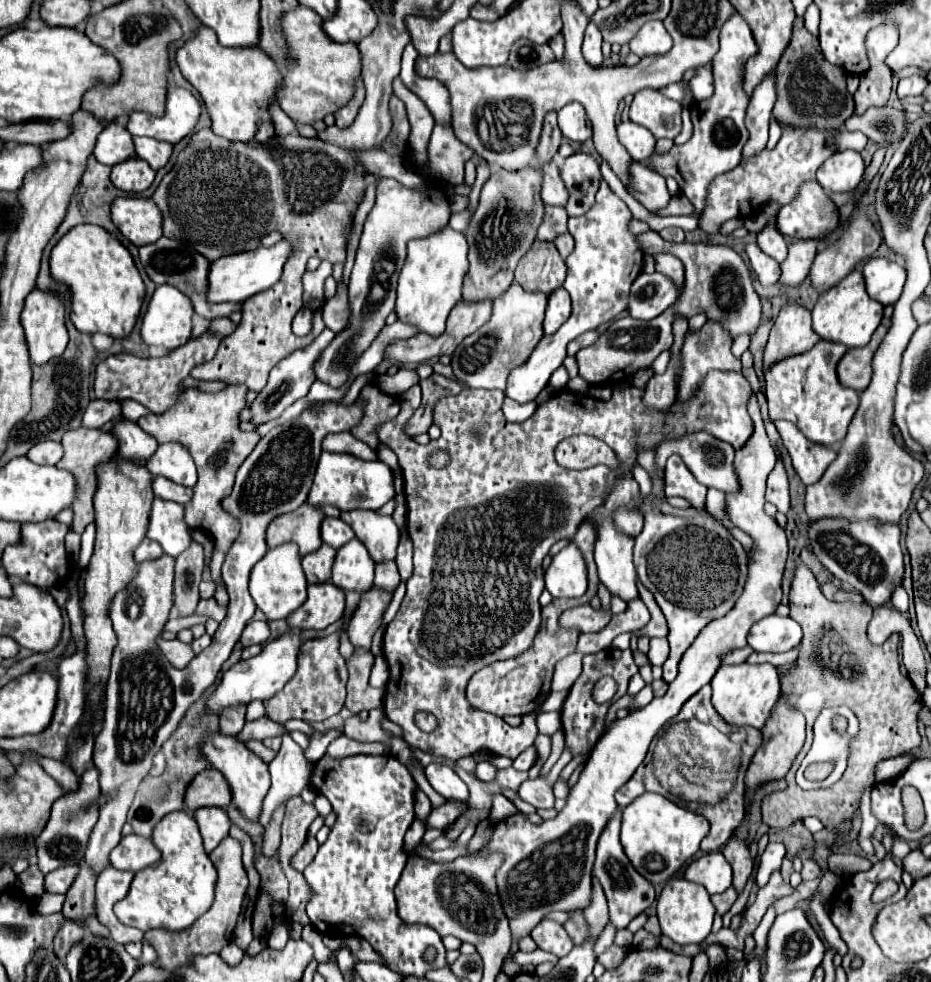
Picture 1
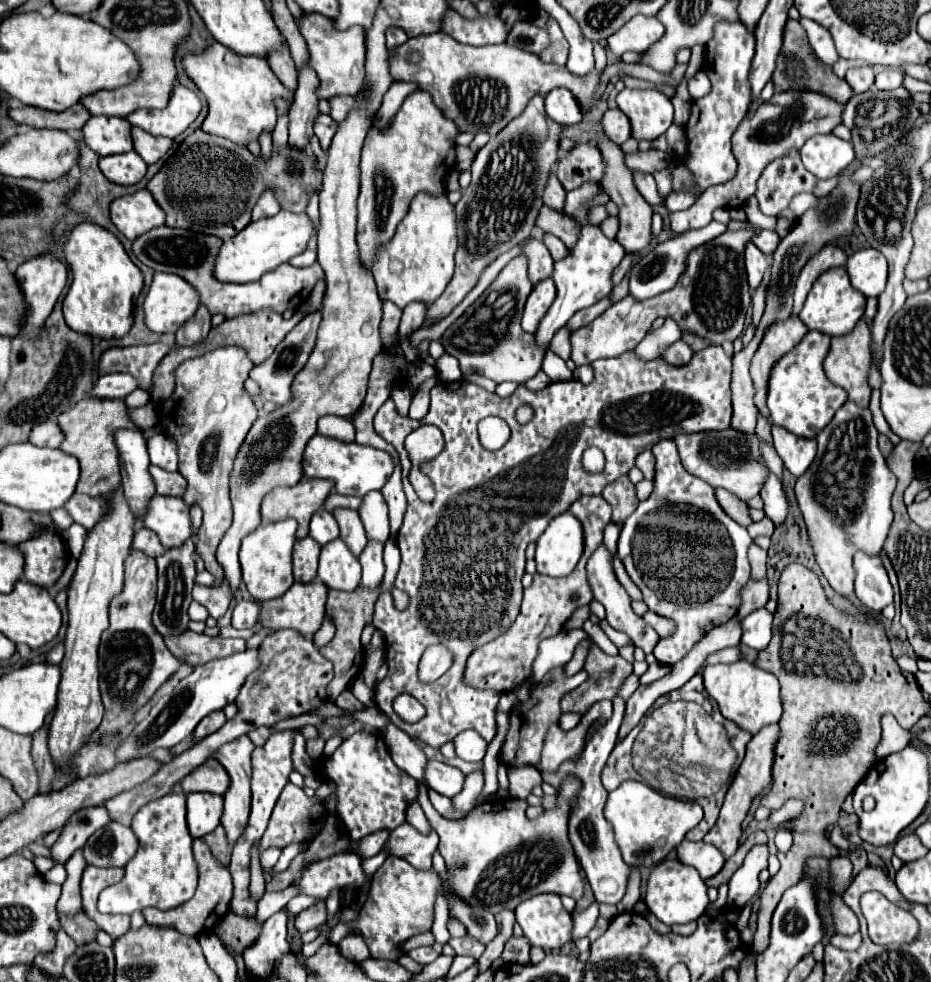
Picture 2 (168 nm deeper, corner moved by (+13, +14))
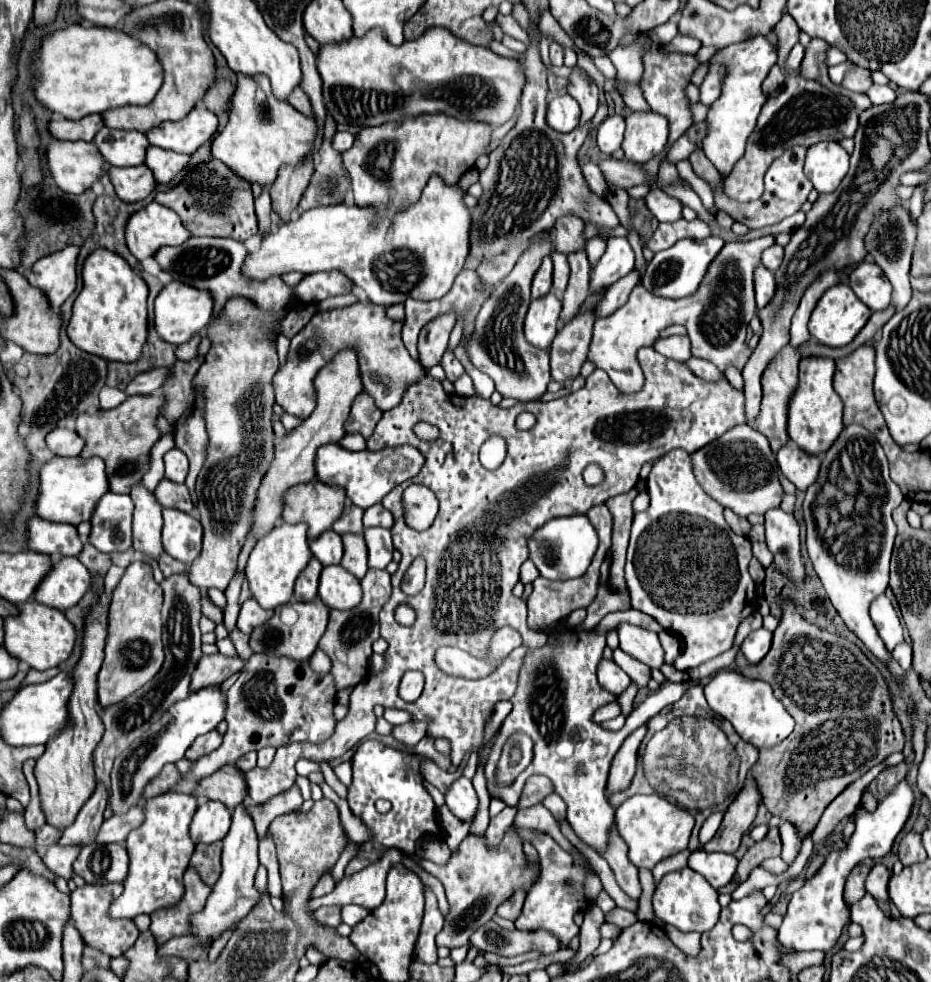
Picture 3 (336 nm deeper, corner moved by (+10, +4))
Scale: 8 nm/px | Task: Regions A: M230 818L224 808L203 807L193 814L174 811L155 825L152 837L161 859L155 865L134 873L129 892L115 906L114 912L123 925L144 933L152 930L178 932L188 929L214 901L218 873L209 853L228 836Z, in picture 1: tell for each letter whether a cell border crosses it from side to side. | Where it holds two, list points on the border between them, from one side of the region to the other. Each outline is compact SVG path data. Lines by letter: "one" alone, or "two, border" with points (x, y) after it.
A: two, border (192, 814), (191, 816), (200, 832), (204, 850), (208, 854)

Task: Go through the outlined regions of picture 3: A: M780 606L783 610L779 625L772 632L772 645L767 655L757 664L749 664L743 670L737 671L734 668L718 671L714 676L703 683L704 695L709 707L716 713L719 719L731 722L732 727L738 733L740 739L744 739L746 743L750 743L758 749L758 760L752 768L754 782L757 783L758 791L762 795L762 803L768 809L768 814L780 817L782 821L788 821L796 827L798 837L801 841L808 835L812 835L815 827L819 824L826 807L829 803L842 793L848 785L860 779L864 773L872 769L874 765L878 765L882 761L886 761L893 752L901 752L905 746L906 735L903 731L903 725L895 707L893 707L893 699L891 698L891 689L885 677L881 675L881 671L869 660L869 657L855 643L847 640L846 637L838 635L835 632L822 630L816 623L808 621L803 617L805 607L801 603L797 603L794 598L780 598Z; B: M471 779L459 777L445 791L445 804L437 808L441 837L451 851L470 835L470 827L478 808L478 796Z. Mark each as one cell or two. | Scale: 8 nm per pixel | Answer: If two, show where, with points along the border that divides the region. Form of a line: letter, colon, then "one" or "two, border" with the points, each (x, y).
A: two, border (738, 671), (746, 677), (764, 680), (793, 719), (794, 727), (783, 740), (758, 750)
B: two, border (445, 803), (456, 816), (463, 821), (471, 822)

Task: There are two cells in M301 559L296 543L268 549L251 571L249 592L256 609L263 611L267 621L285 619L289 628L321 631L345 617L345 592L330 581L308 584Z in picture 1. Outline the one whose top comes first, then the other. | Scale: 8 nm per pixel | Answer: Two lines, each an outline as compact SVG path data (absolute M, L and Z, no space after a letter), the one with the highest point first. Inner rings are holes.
M285 543L275 549L268 549L263 559L251 571L248 588L256 609L265 614L267 621L289 618L301 607L308 597L308 583L302 569L301 556L296 543Z
M330 581L308 584L308 597L286 620L289 628L321 631L344 616L344 590Z

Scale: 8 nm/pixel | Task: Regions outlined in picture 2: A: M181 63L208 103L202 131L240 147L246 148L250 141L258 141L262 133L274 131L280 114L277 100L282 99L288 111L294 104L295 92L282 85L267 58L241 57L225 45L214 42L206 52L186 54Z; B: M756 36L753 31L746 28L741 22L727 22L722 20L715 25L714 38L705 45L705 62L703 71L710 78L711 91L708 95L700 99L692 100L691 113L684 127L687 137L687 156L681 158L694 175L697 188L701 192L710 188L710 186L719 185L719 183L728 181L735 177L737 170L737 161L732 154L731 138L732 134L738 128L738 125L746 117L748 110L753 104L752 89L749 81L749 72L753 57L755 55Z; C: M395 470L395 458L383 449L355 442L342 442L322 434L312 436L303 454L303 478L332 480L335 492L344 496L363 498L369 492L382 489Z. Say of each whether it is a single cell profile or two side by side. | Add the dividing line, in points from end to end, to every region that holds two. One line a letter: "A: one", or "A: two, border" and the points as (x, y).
A: one
B: one
C: one

